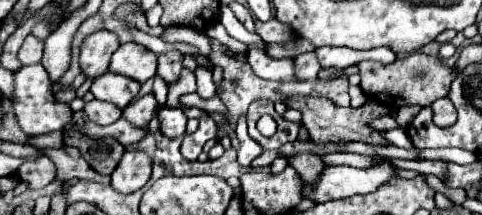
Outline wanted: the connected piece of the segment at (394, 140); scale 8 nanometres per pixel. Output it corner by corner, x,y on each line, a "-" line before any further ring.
402,128
386,130
386,132
382,132
382,134
384,134
384,138
386,138
390,144
394,144
394,146
400,146
400,148
406,148
406,150
416,150
416,148
410,144
410,138
406,136
406,130
402,130

